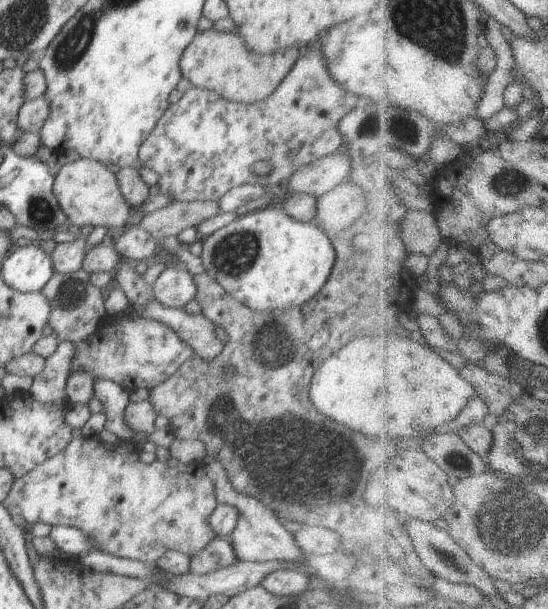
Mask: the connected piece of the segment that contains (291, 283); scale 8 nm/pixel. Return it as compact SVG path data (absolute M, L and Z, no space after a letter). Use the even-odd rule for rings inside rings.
M271 205L266 208L258 209L254 212L248 213L246 215L238 216L230 224L214 231L212 234L207 235L202 238L203 249L202 249L202 262L206 272L210 273L216 279L216 282L220 283L220 286L236 299L239 303L245 304L248 308L252 310L284 310L284 308L294 308L294 306L302 306L305 302L312 300L320 290L322 286L326 284L328 276L330 276L330 271L332 270L332 265L334 264L334 248L330 243L328 236L316 226L314 222L312 223L301 223L300 221L294 220L291 216L288 216L279 205Z

